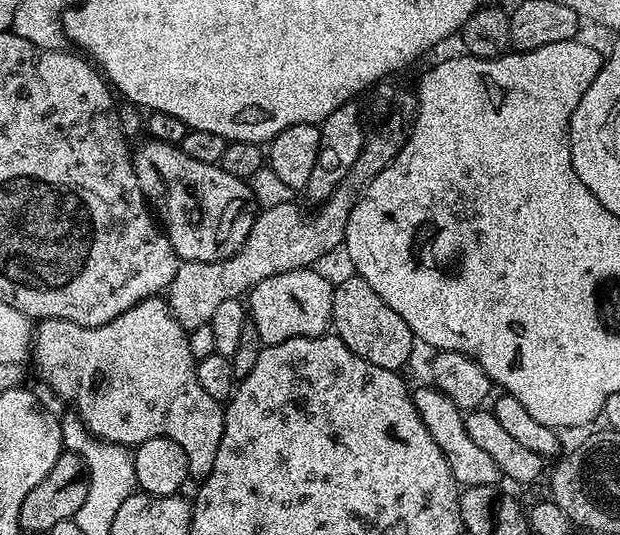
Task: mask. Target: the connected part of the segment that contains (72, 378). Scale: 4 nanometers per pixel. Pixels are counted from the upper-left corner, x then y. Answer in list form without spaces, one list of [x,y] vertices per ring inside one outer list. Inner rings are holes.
[[[167,298],[144,299],[138,305],[126,309],[126,313],[114,317],[114,321],[97,327],[87,327],[69,319],[41,319],[34,327],[34,359],[35,355],[36,367],[40,370],[45,385],[52,391],[60,390],[66,398],[72,399],[73,405],[76,406],[74,408],[75,414],[95,438],[102,439],[106,443],[123,443],[125,445],[139,445],[154,437],[166,437],[170,441],[178,441],[178,445],[182,445],[188,458],[189,476],[196,481],[203,481],[208,478],[209,473],[214,469],[214,457],[218,457],[218,445],[222,441],[224,407],[221,400],[210,397],[210,393],[206,393],[206,389],[202,389],[202,381],[198,381],[198,373],[196,372],[198,360],[191,353],[186,328],[172,314],[172,308],[169,306]]]

